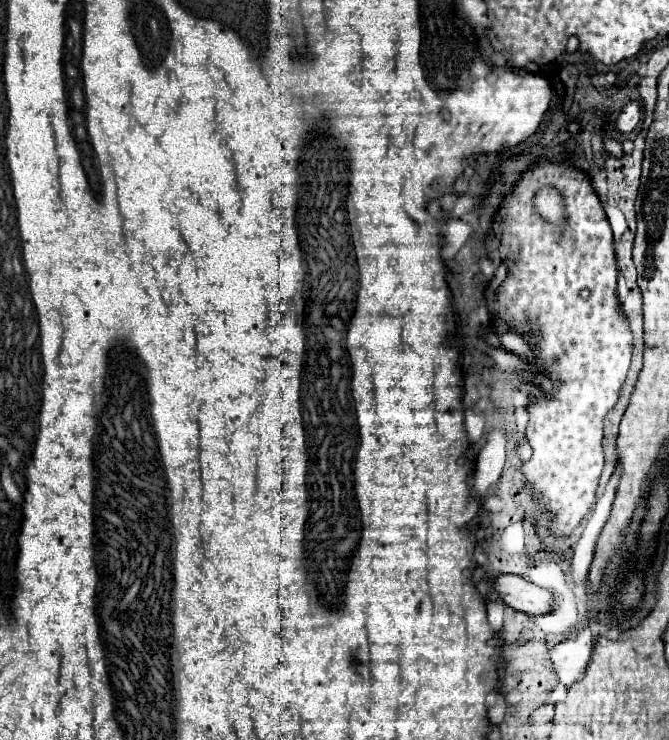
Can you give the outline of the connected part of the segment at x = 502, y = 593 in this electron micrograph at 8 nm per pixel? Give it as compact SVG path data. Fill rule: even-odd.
M497 575L493 577L493 587L499 597L515 611L539 615L547 613L553 607L553 597L547 589L537 587L517 575Z

